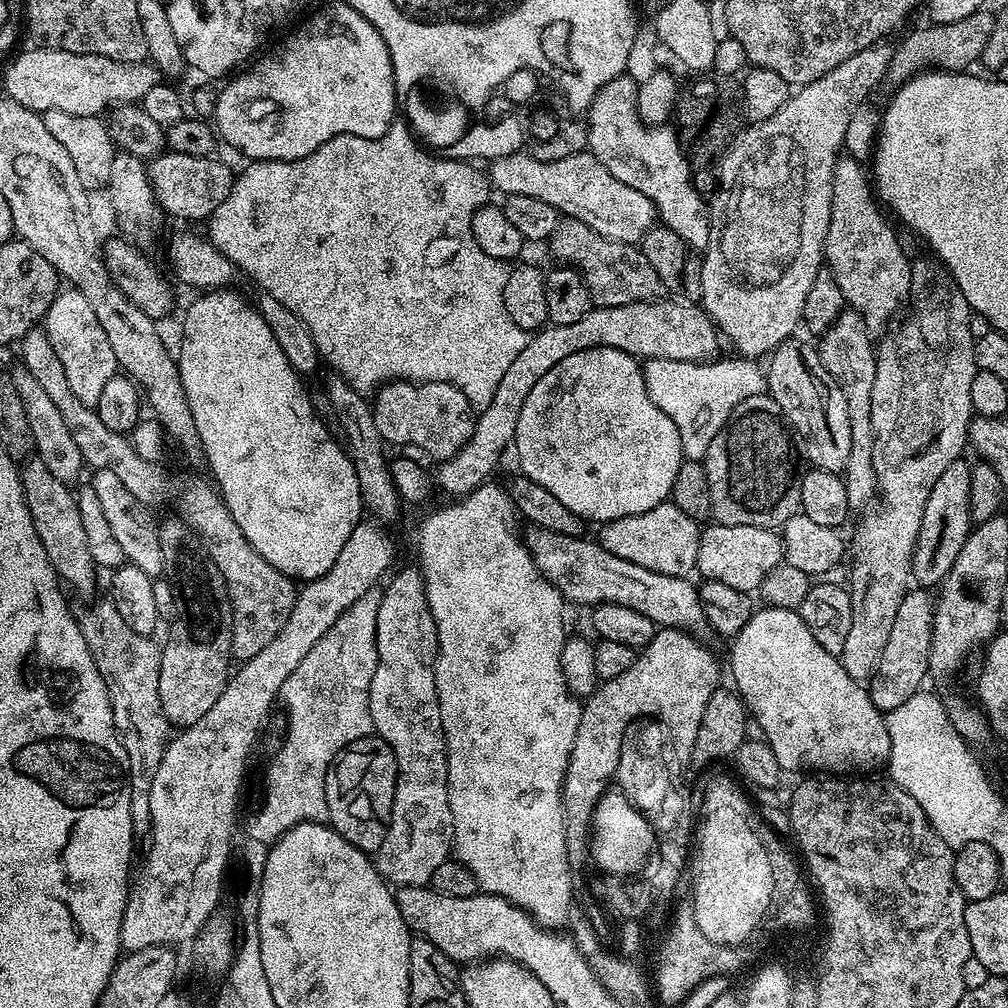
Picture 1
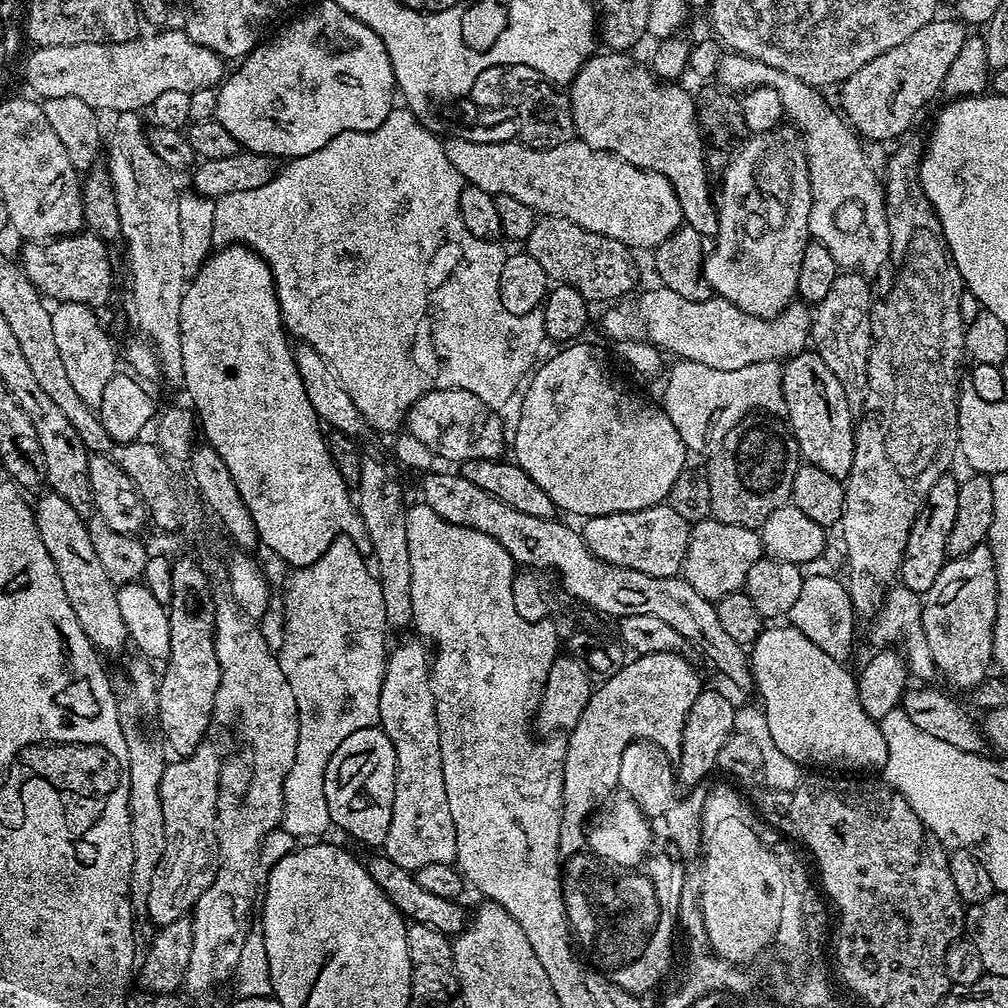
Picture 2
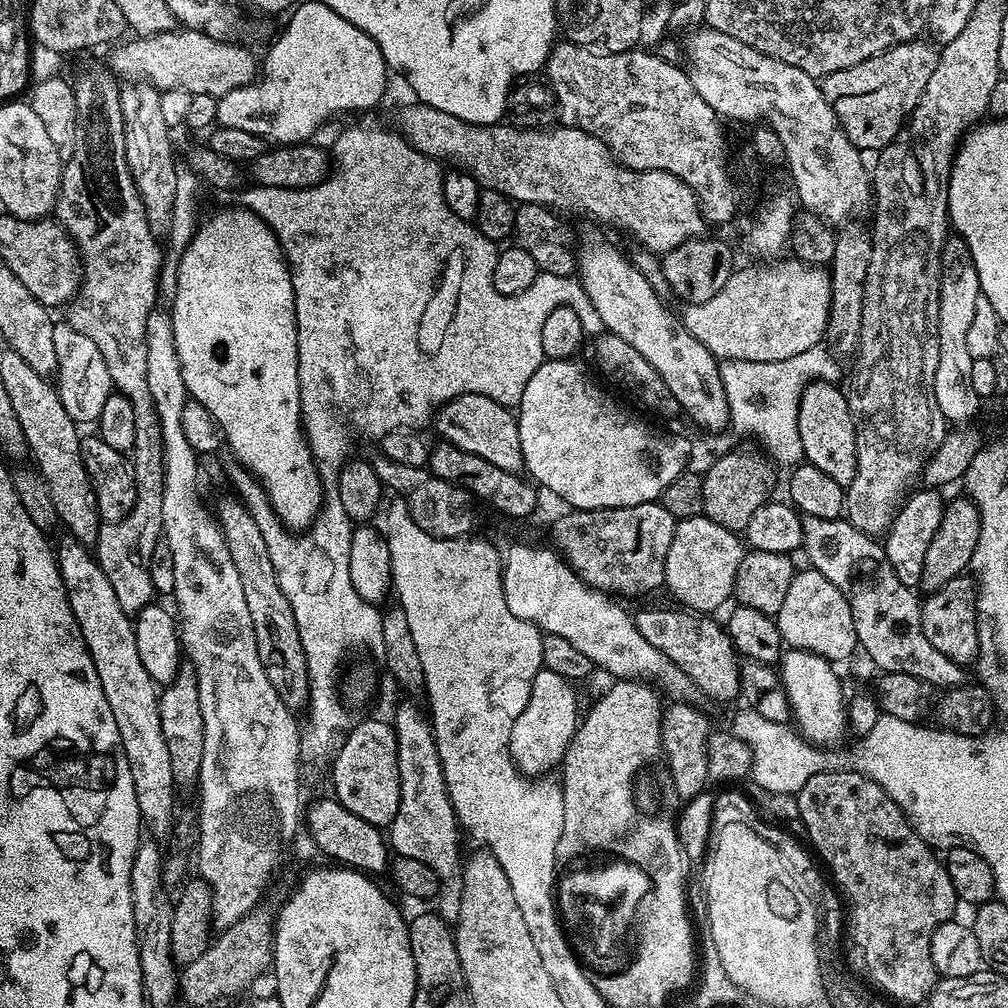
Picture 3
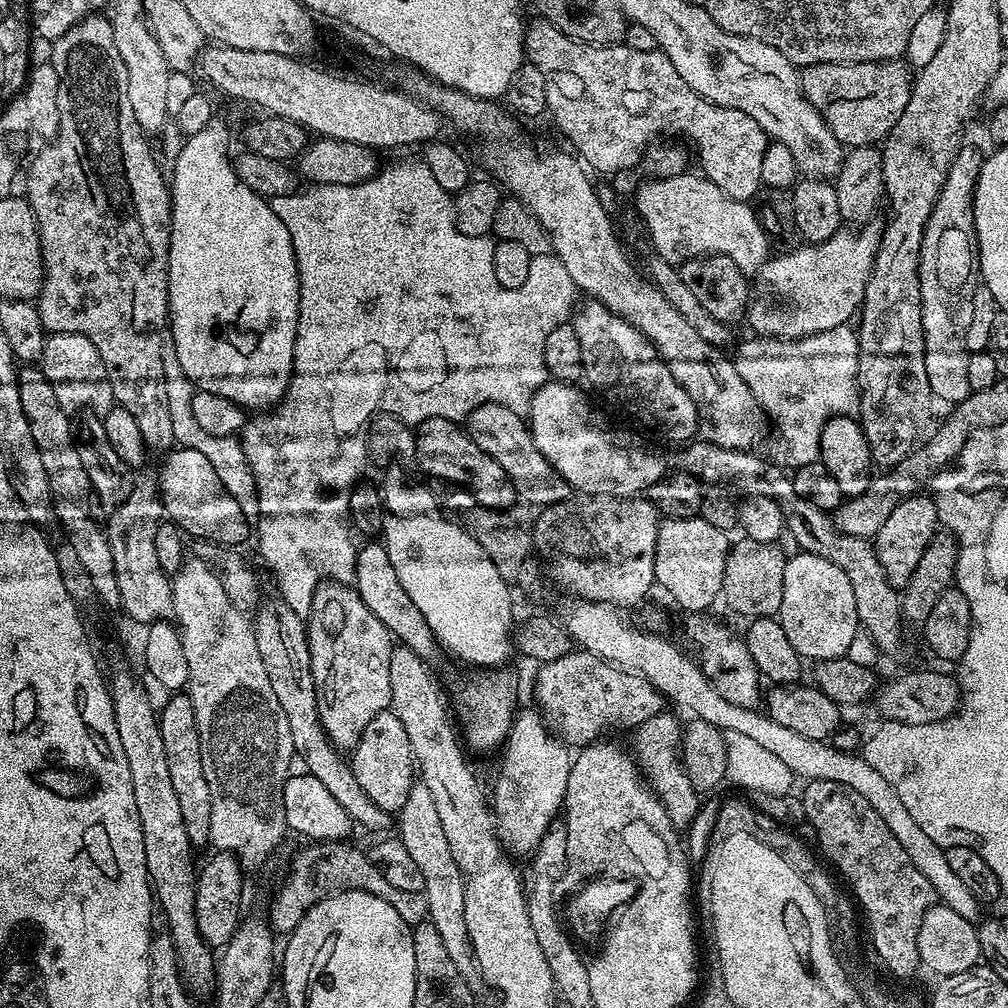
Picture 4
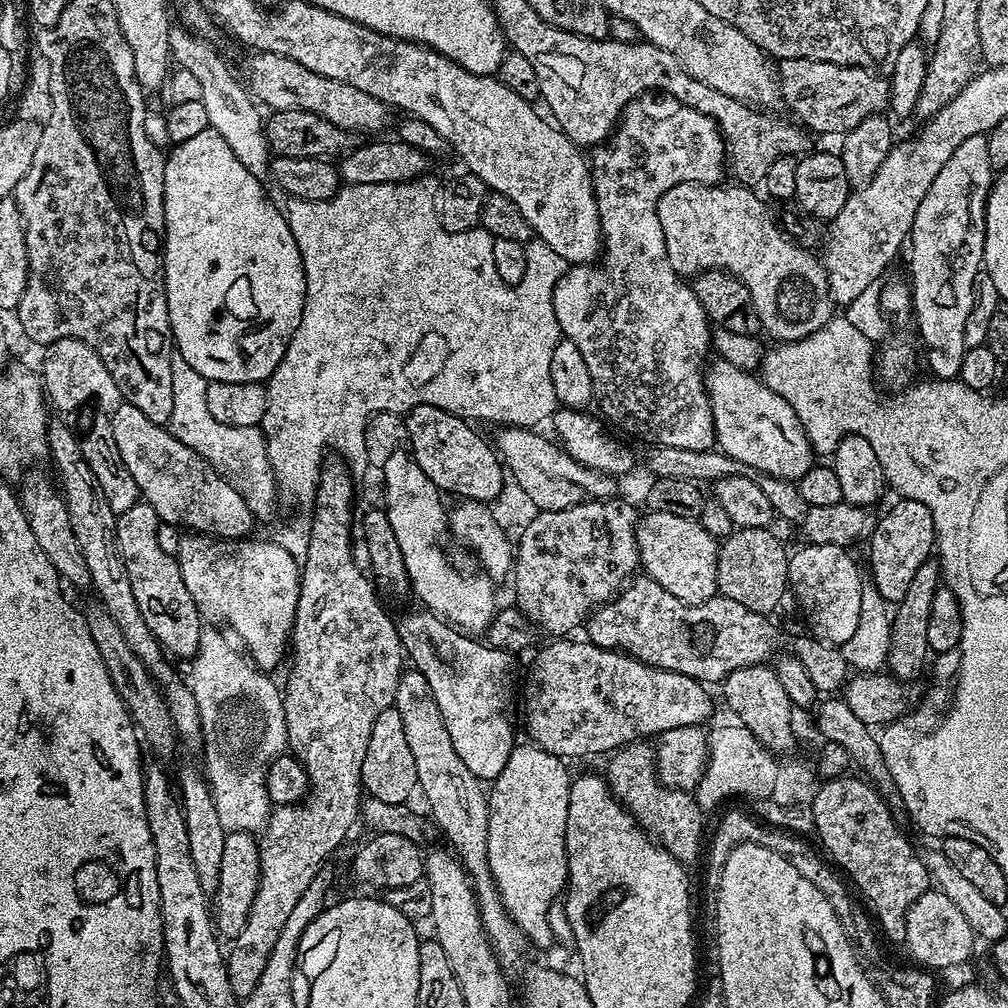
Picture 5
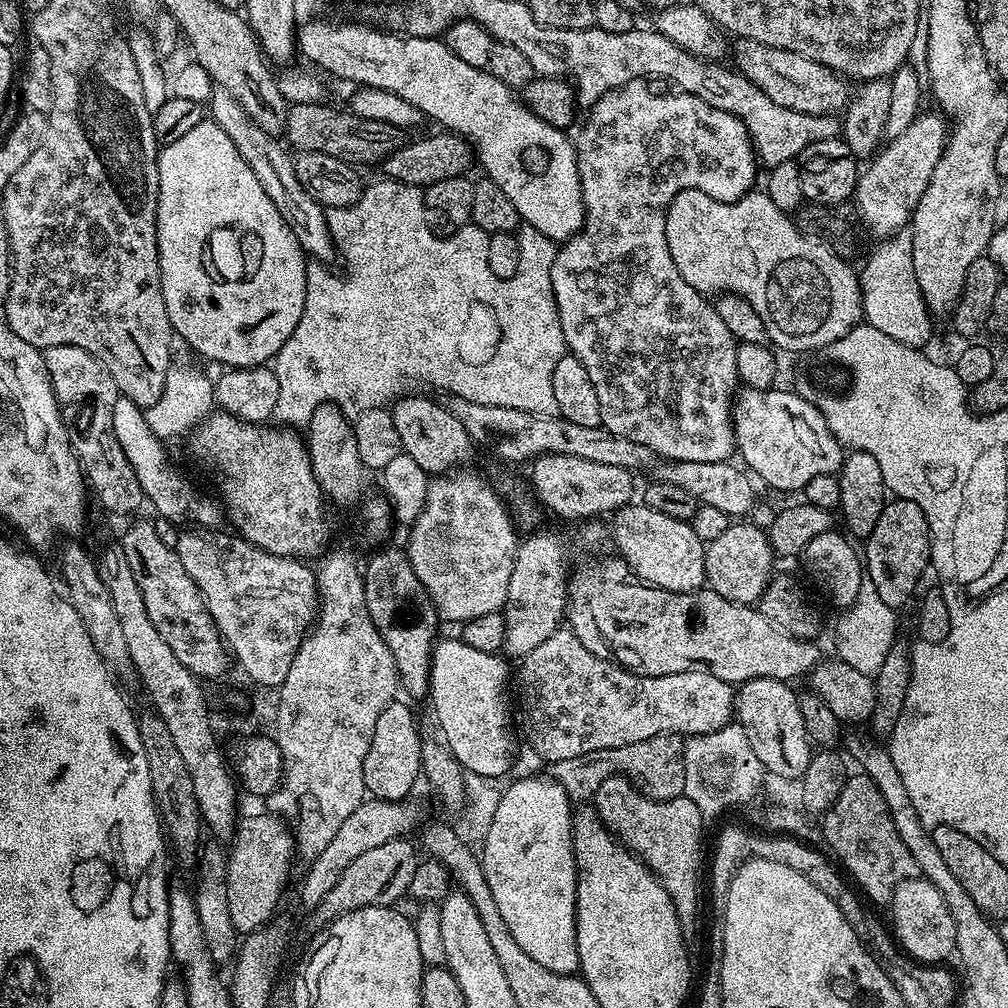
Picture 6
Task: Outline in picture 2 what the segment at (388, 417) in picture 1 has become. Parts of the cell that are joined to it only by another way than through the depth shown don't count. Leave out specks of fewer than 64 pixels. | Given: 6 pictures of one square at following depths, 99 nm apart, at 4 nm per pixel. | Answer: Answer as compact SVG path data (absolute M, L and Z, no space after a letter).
M447 388L422 394L406 417L406 432L428 446L440 460L499 460L506 452L504 424L497 413L482 398L470 394L470 390Z

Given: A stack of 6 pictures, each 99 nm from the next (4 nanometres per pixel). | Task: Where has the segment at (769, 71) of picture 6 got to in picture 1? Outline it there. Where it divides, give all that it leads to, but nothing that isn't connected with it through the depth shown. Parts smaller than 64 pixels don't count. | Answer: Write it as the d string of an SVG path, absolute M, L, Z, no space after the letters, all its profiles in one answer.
M983 8L960 18L957 22L946 24L925 24L926 26L912 31L899 45L895 45L892 61L888 67L887 79L899 86L918 72L936 69L941 71L965 71L976 64L983 54L984 46L995 24L995 15Z

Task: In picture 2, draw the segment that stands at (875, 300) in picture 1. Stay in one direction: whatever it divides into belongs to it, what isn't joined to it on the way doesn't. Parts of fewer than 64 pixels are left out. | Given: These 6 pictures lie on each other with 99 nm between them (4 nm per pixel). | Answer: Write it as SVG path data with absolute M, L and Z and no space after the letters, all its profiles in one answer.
M724 54L714 76L716 80L720 79L718 84L721 89L733 94L743 94L758 86L770 86L778 90L778 98L782 98L785 117L791 121L804 142L804 153L810 170L810 186L812 187L811 239L815 243L826 246L826 250L830 250L837 269L859 272L868 278L872 278L875 272L882 271L884 263L889 263L892 255L890 226L886 222L886 206L884 205L884 186L878 172L876 176L867 154L864 153L865 145L861 137L835 107L832 109L824 101L825 93L790 74L782 74L782 70L774 70L774 66L766 66L766 62L758 62L754 58L739 54Z

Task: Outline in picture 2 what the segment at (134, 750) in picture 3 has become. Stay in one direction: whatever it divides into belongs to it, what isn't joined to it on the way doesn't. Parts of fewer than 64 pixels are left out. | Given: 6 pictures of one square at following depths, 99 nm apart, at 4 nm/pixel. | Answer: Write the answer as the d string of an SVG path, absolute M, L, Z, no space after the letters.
M48 490L36 497L34 511L38 534L42 534L42 542L46 545L50 559L54 561L58 578L62 578L66 598L78 617L78 626L82 626L86 638L90 638L97 652L107 654L122 651L124 644L129 643L129 636L121 611L118 610L118 588L110 582L98 553L94 551L94 545L90 543L85 517L80 516L78 510L74 510L74 506L70 506L70 502L66 502L66 498L57 492Z

